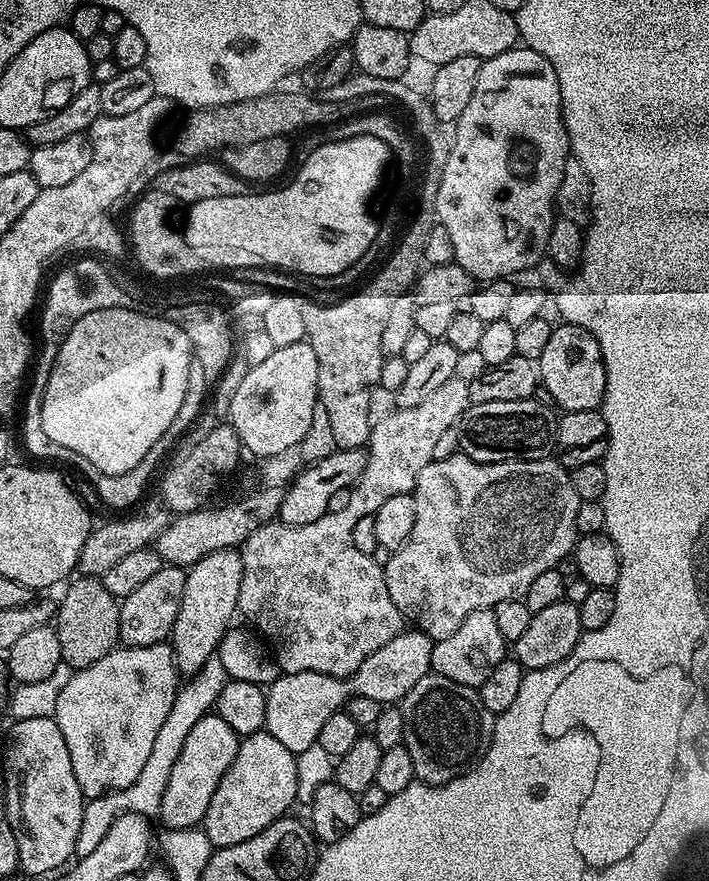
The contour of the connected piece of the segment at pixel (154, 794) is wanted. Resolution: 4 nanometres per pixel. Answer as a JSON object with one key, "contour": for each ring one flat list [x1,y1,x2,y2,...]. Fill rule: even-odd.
{"contour":[[216,658,206,662,201,672,197,672,187,682,179,685,174,706,170,706,170,714,166,714,166,722,158,726,158,734,154,737,154,747,150,750,150,758,146,766,142,766,142,774,138,774,138,782,126,786,120,792,110,792,107,796,100,796,96,800,88,800,82,814,82,826,78,831,75,855,82,857,90,854,98,842,102,841,111,823,124,812,137,812,151,817,157,811,162,802,163,791,166,790,166,782,169,781,170,770,178,759,178,754,189,737,190,730,197,725,198,720,211,713,216,707,218,694,222,694,222,686,226,686,229,676,223,669,222,662]]}

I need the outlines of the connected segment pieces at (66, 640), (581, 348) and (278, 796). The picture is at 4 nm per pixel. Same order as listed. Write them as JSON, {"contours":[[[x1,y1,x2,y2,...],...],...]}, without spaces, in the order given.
{"contours":[[[81,575,76,579,73,579,67,585,69,588,65,590,64,597,59,597,54,617,54,627,58,634,58,646,62,646,61,661,69,664,73,670,94,666,94,662,98,662,98,658,106,658,106,654,110,654,112,649,120,644,120,631,118,630,120,601,114,594,110,594,110,590,106,590,103,579,86,575]],[[557,323,546,350,542,350,540,355,538,380,550,390,557,409,564,412,599,409,604,403,606,366,602,362,602,350,598,342,594,342,594,334,582,330,582,326,577,324]],[[268,730,243,737,237,756,218,782,202,821,213,849,238,846,238,842,246,842,246,838,262,834,266,826,285,815,291,804,297,803,297,786,295,752,286,750,286,746,282,746,282,742,278,742,278,738,274,738]]]}

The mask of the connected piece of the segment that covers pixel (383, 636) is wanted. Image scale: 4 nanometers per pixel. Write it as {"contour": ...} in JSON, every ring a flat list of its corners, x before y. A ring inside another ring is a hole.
{"contour":[[454,375,439,390,434,390,434,394,430,394,430,398,426,398,426,402,418,402,418,406,410,406,409,408,396,408,392,410,389,416,384,416,381,420,379,417,372,425,372,433,366,445,368,454,366,470,362,470,358,482,352,485,350,502,347,507,343,508,343,511,327,512,325,516,318,518,318,522,310,522,307,526,287,528,284,524,273,522,254,530,254,534,250,534,250,538,246,538,246,542,239,549,242,558,242,590,238,590,238,602,240,603,238,612,241,617,244,615,253,624,248,623,270,645,270,651,275,657,281,673,317,672,318,674,341,678,353,676,358,670,358,666,362,666,362,662,366,662,366,658,370,658,370,654,374,654,374,650,381,649,382,646,386,645,386,642,390,642,396,635,405,631,404,616,398,610,398,606,394,606,394,598,390,598,390,590,386,590,386,578,381,561,379,559,376,561,375,555,362,554,362,550,358,550,358,546,354,546,354,526,358,523,358,518,375,516,378,506,382,506,382,502,387,502,389,498,394,498,394,494,406,494,415,489,418,474,422,474,422,466,426,466,434,460,434,445,438,443,438,437,445,430,457,427,461,416,468,411,469,407,468,381]]}

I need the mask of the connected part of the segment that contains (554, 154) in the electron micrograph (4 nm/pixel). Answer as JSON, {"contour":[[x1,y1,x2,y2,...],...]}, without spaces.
{"contour":[[527,46,511,48,494,58,483,61,478,70,478,82,474,82,474,94,470,94,470,102,466,105,466,110,462,110,462,118,458,118,455,122,452,149,446,158,446,166,442,170,440,183,436,186,434,201,435,215,446,230,446,234,450,234,450,242,454,246,456,255,455,263,460,264,462,270,470,273,473,281,487,282,512,278,515,277,515,272,524,272,527,268,534,267,540,259,545,259,548,250,547,239,550,238,554,219,554,205,560,194,562,170,566,168,568,159,570,159,568,131,564,125,564,118,560,114,560,87,558,86,558,74,554,74,554,66,550,66,550,62,546,62,546,58,542,58,542,54,538,54]]}

